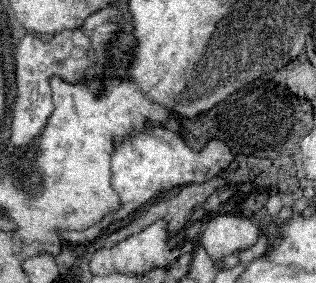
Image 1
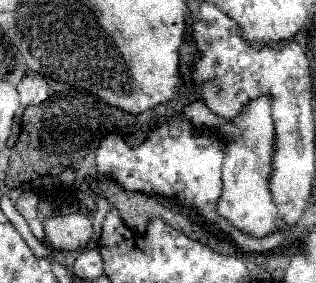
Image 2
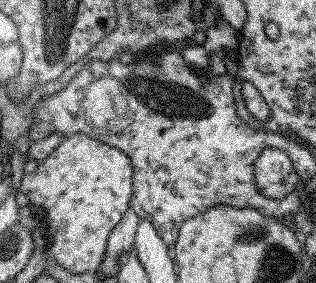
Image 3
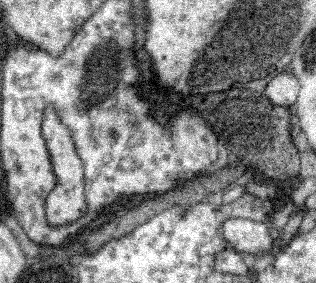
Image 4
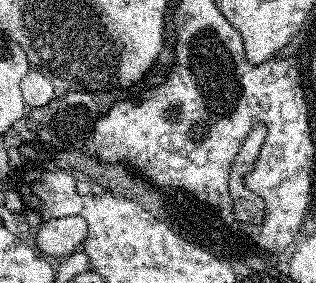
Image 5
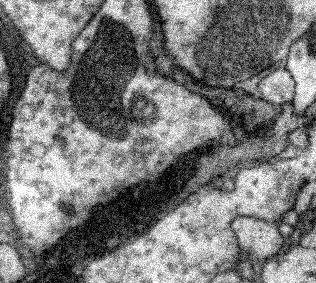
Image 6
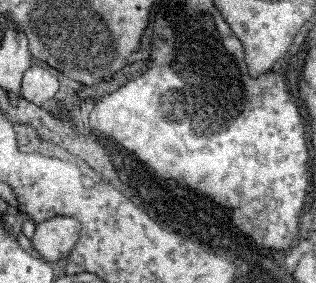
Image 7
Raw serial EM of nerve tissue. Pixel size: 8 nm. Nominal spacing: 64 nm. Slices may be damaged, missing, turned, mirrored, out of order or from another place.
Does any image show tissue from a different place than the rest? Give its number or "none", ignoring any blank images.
3

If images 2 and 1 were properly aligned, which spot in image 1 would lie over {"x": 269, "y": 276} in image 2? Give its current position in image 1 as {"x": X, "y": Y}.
{"x": 65, "y": 265}

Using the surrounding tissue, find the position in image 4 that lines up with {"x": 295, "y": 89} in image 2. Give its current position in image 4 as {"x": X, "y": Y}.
{"x": 14, "y": 90}

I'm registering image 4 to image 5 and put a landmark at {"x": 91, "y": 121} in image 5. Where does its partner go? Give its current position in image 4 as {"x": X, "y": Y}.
{"x": 221, "y": 117}

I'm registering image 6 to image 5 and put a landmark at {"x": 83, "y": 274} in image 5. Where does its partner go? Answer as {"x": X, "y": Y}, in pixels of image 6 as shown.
{"x": 232, "y": 274}

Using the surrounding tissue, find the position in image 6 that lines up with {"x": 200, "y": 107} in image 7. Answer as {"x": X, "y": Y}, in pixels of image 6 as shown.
{"x": 115, "y": 107}

